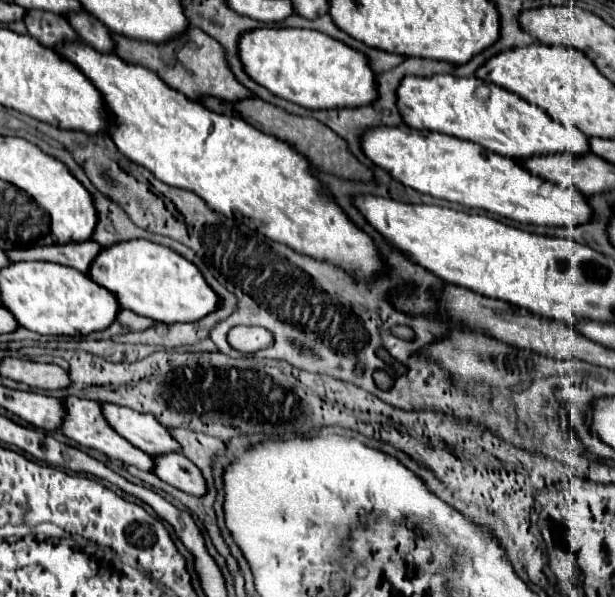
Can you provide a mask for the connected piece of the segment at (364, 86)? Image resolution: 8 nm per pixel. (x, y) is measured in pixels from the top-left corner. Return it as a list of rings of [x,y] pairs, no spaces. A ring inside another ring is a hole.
[[[264,27],[244,31],[238,39],[238,57],[246,75],[258,85],[266,87],[270,93],[302,105],[306,109],[338,109],[338,107],[358,107],[374,101],[374,73],[368,67],[368,59],[350,49],[348,45],[312,29],[290,29],[290,27]]]

